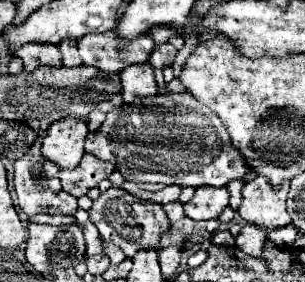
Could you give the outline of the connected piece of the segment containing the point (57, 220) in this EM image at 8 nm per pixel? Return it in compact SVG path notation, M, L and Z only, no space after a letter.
M42 213L30 217L30 221L39 224L50 224L56 227L71 224L78 225L78 227L80 227L80 223L76 221L74 216L48 215Z

